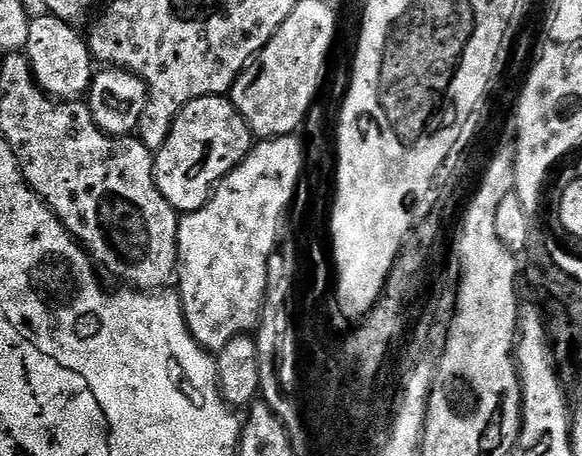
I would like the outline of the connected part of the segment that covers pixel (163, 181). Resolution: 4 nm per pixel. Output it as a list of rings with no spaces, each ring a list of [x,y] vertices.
[[[205,96],[187,104],[174,118],[170,132],[154,158],[154,177],[160,194],[175,212],[200,211],[209,203],[214,189],[252,151],[252,133],[233,99]]]

